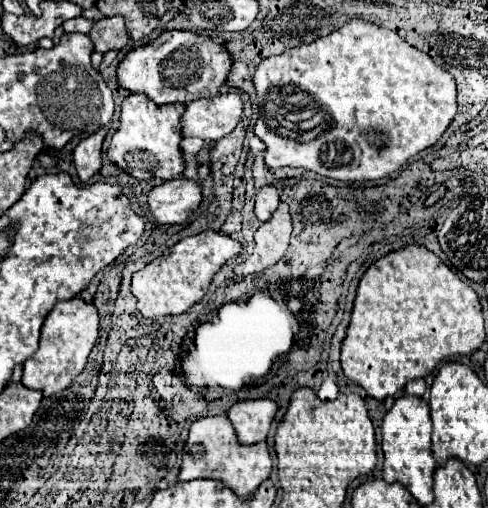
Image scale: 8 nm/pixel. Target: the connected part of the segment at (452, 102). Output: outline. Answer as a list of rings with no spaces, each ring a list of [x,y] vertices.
[[[353,18],[349,20],[343,28],[331,32],[329,36],[325,38],[319,38],[311,44],[303,44],[299,48],[291,48],[291,50],[285,50],[283,54],[279,56],[271,56],[271,58],[265,58],[257,70],[255,70],[255,76],[253,76],[253,84],[255,84],[255,90],[257,90],[257,98],[255,98],[255,104],[257,104],[257,120],[255,120],[255,126],[253,126],[253,132],[255,136],[259,136],[265,144],[267,144],[267,150],[265,150],[265,164],[269,168],[283,168],[283,166],[301,166],[301,168],[307,168],[319,176],[325,176],[325,178],[333,178],[333,180],[343,180],[343,182],[361,182],[361,180],[379,180],[379,178],[385,178],[393,172],[397,172],[411,156],[415,156],[417,152],[425,150],[425,148],[431,148],[437,144],[437,140],[441,138],[441,134],[449,128],[449,124],[453,122],[455,118],[455,112],[457,112],[457,90],[455,90],[455,80],[453,76],[443,70],[441,66],[437,66],[433,62],[433,58],[417,48],[413,48],[411,44],[407,44],[399,34],[383,28],[383,26],[377,26],[373,22],[365,22],[361,18]]]

